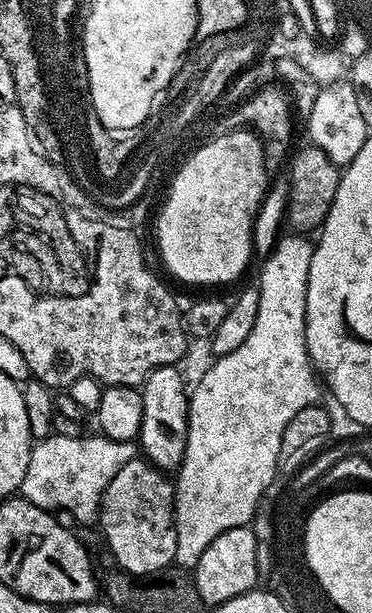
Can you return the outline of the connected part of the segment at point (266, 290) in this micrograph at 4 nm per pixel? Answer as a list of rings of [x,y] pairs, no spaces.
[[[289,234],[283,235],[277,241],[270,254],[261,261],[262,273],[258,276],[256,287],[260,294],[260,311],[256,314],[256,326],[252,326],[252,334],[248,334],[241,346],[236,350],[232,350],[232,354],[224,354],[217,357],[213,362],[214,365],[203,374],[198,380],[198,385],[193,385],[192,391],[189,393],[190,417],[188,418],[188,436],[186,438],[186,449],[184,450],[184,458],[182,459],[181,468],[177,469],[176,483],[174,484],[174,529],[176,530],[176,554],[174,555],[174,564],[182,570],[192,570],[200,562],[200,554],[204,554],[204,550],[208,550],[208,542],[212,542],[212,538],[216,538],[220,534],[224,534],[224,530],[232,530],[233,528],[245,528],[251,523],[257,510],[258,503],[267,491],[272,488],[274,478],[279,475],[278,455],[280,454],[280,438],[284,438],[284,426],[288,426],[288,422],[296,414],[300,414],[300,410],[304,410],[308,406],[318,404],[318,384],[320,388],[320,380],[316,375],[316,369],[310,362],[310,351],[306,349],[306,295],[308,294],[308,270],[312,262],[312,254],[314,253],[314,244],[311,243],[305,235]]]

